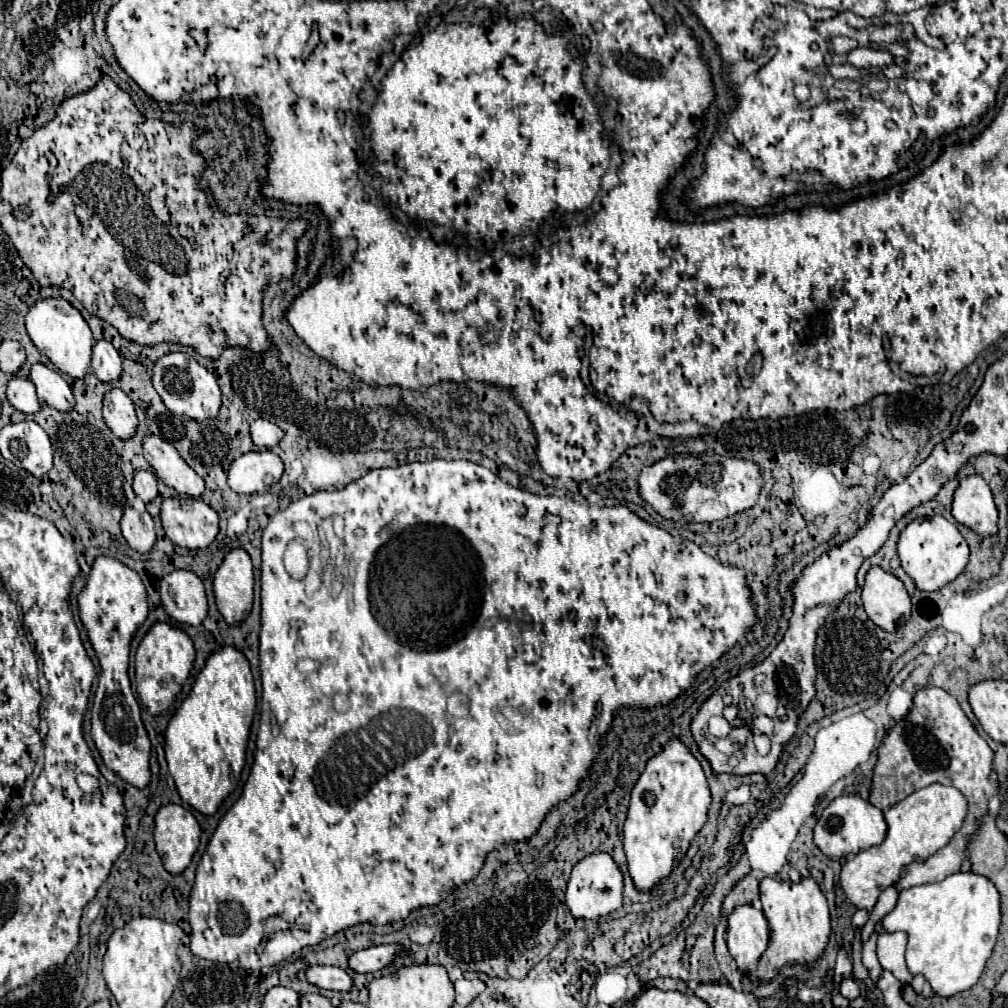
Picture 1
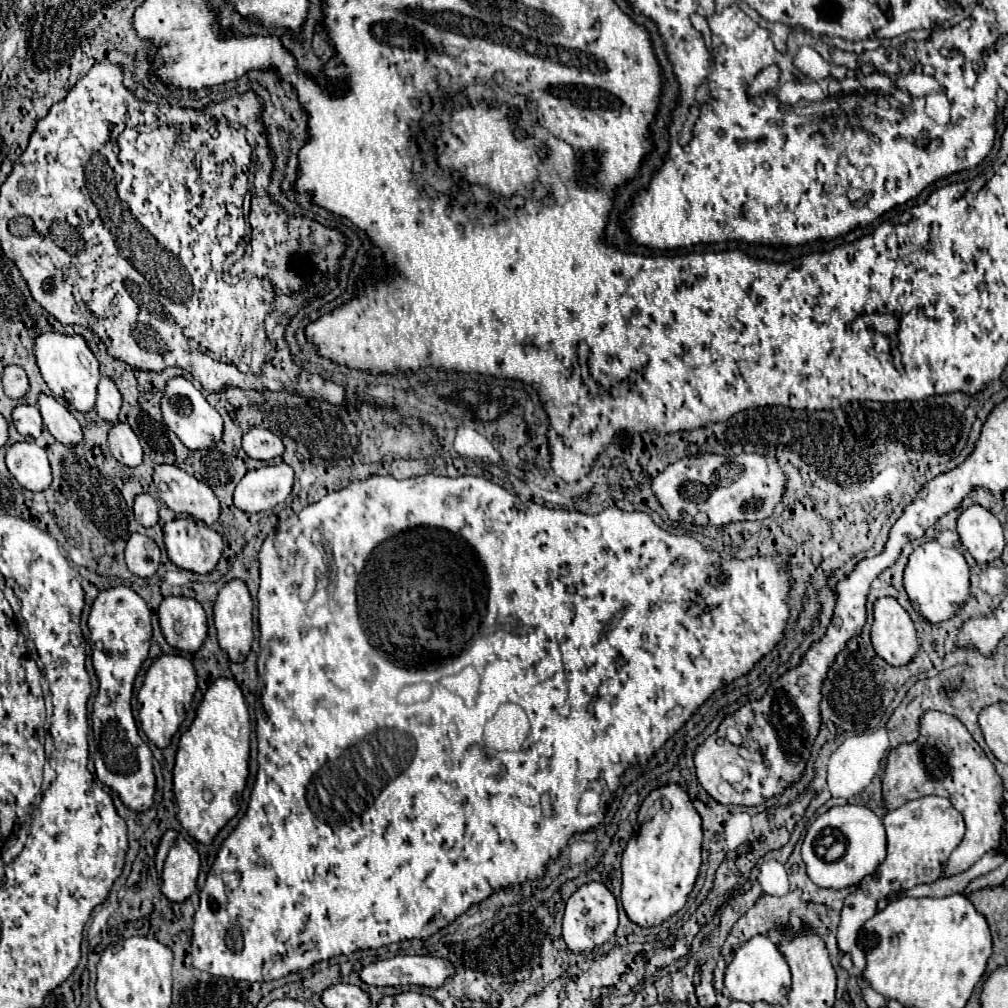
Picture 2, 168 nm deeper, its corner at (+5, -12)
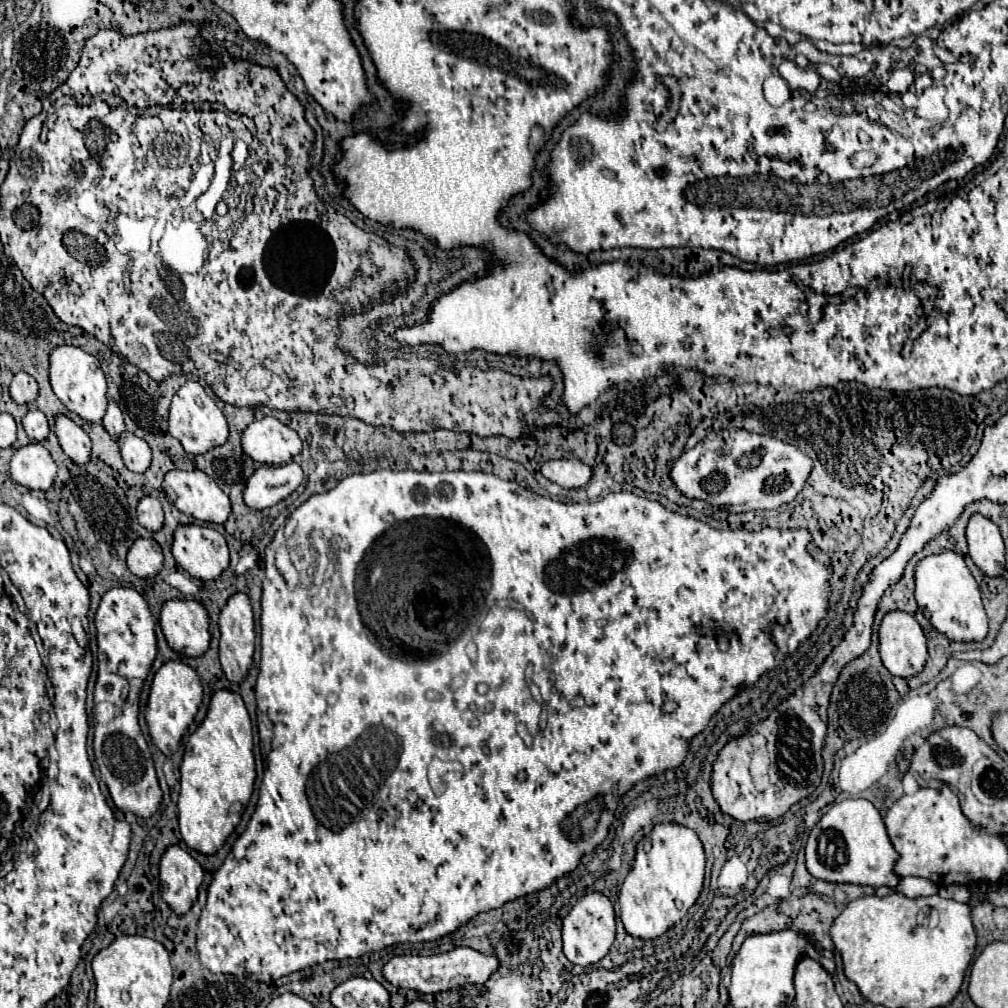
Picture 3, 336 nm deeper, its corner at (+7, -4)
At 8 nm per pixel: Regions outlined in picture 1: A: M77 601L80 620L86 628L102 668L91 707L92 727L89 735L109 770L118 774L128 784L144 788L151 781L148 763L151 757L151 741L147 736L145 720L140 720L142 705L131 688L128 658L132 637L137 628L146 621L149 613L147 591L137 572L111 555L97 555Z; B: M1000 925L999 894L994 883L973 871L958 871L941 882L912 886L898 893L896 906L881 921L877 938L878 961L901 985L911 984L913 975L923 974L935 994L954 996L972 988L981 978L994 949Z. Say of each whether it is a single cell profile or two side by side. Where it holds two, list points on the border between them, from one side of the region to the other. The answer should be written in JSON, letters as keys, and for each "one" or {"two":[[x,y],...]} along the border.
{"A":"one","B":{"two":[[881,929],[886,932],[902,930],[906,934],[905,964],[912,975]]}}

